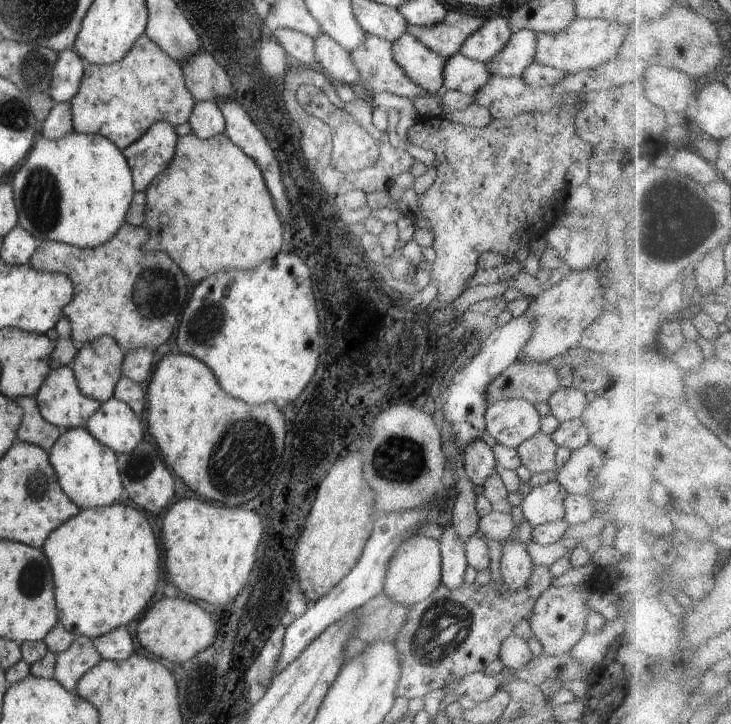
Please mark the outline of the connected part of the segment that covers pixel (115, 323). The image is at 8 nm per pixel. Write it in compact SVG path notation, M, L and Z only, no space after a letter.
M124 223L122 228L112 236L112 240L94 248L80 248L51 240L39 242L30 258L29 265L37 271L65 274L74 285L74 296L61 311L63 316L70 321L70 336L77 345L88 344L106 335L111 336L126 351L138 348L154 351L158 346L170 340L176 319L184 310L192 285L166 252L148 252L143 249L148 236L147 227Z

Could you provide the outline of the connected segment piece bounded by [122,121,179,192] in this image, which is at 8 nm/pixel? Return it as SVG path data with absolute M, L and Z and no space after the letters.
M164 121L155 122L138 140L122 150L132 173L135 192L145 192L152 179L168 168L178 137L175 126Z

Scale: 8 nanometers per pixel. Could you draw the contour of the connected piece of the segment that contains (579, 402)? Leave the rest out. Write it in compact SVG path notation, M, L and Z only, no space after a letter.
M561 387L548 400L552 415L560 423L580 419L587 405L585 394L572 387Z

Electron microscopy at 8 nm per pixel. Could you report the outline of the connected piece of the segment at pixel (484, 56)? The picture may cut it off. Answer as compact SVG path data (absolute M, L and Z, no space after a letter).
M488 19L483 28L473 33L465 44L461 45L460 54L474 61L488 63L497 53L504 51L513 34L508 19Z

